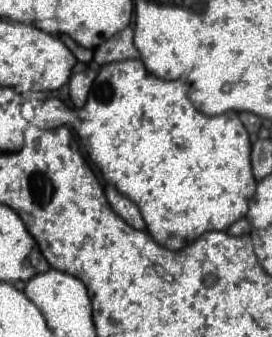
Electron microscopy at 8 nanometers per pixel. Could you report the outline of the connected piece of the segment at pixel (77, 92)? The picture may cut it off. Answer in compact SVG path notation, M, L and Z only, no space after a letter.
M90 67L76 73L76 75L72 75L72 79L70 79L70 99L76 107L84 105L94 79L96 79L96 71L90 69Z

